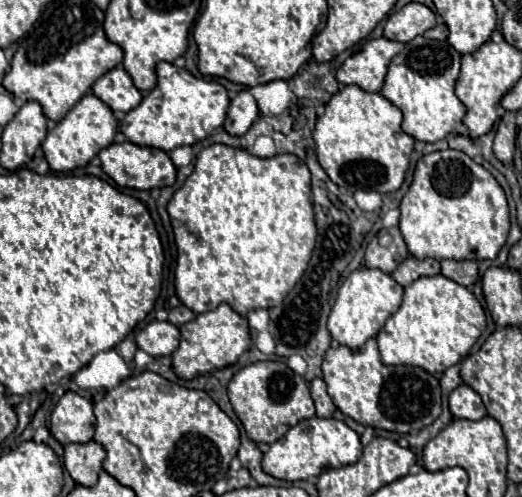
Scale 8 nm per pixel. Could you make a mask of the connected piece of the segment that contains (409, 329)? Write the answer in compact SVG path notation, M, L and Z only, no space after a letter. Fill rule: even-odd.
M443 274L421 276L405 288L401 308L377 334L381 360L391 366L413 364L425 368L429 374L441 374L471 350L485 326L487 318L483 306L473 292Z

